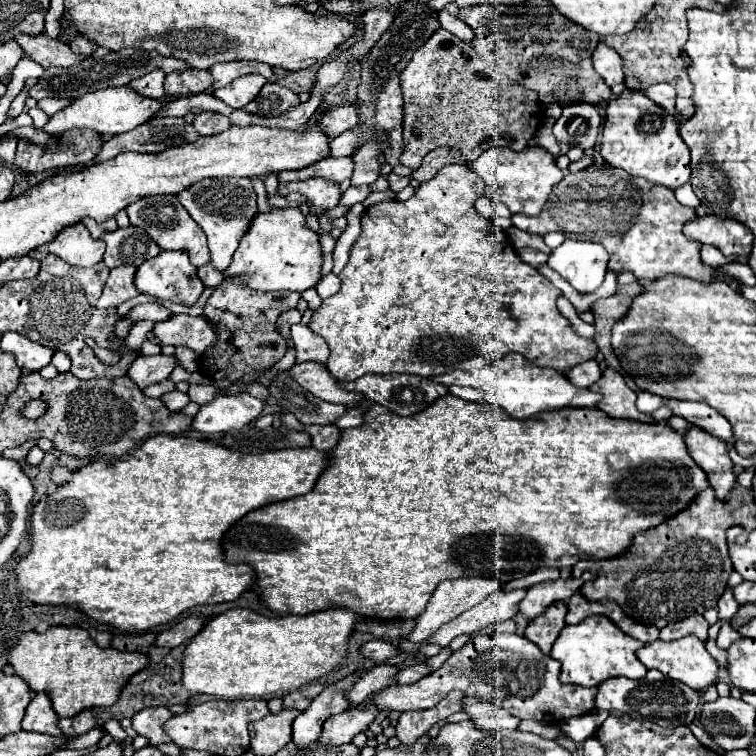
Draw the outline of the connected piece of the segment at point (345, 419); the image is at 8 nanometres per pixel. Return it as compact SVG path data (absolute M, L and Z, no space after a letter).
M355 407L345 411L345 415L341 415L341 419L337 419L337 427L339 429L349 429L349 427L359 427L363 423L363 409Z

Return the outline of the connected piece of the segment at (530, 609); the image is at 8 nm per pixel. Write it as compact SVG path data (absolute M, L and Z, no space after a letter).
M585 575L583 577L559 577L555 581L543 581L531 589L527 589L525 599L519 603L519 613L525 615L527 619L535 619L539 617L553 601L567 601L573 593L577 593L583 583L585 583Z

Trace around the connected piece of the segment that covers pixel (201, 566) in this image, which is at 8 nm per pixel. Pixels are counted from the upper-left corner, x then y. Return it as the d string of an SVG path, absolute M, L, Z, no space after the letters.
M153 435L137 451L133 451L129 457L123 457L123 459L117 459L117 461L95 459L95 461L83 465L81 469L77 469L73 473L71 481L67 481L61 487L57 487L57 491L53 495L41 499L33 507L33 511L31 511L31 529L29 529L31 549L17 565L17 587L35 605L77 605L79 611L83 611L89 619L95 619L99 625L111 625L111 627L115 627L115 629L119 629L123 633L149 631L149 629L153 629L157 625L173 621L185 609L195 607L195 605L205 605L205 603L211 605L211 603L233 601L233 599L237 599L243 591L247 591L253 585L255 573L253 573L253 569L249 565L237 565L235 567L235 565L227 565L225 563L223 549L221 549L221 533L225 533L225 529L229 529L235 523L235 519L241 519L243 515L247 515L253 509L259 509L259 507L269 505L269 503L277 503L277 501L283 501L283 499L291 499L291 497L309 493L313 489L317 477L321 475L321 471L325 467L327 467L327 453L321 453L321 451L317 451L313 447L272 450L259 453L259 455L247 455L247 453L229 451L229 449L225 449L221 445L211 443L211 441L191 439L191 437L183 437L183 435L179 435L179 437Z

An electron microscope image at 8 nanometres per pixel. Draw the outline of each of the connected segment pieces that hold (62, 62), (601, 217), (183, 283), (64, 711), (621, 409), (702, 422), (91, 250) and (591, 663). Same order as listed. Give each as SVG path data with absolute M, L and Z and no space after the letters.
M43 33L41 35L17 35L15 41L23 47L27 59L39 63L41 67L63 67L63 69L67 69L73 63L83 61L81 55L75 55L71 51L71 47L67 47L65 43L59 43L57 39L51 39Z
M591 165L579 173L567 173L553 187L541 215L513 215L511 221L517 229L527 233L545 235L549 231L561 231L563 235L573 233L577 239L603 243L611 255L609 269L615 273L631 271L641 285L667 273L709 283L715 279L715 269L703 265L701 243L687 239L681 231L693 217L695 209L681 205L675 199L673 189L631 177L609 165Z
M161 251L157 257L145 261L135 275L135 285L141 293L155 295L159 299L167 299L181 305L195 305L199 295L203 293L203 283L197 277L197 269L191 265L187 251Z
M49 627L45 633L29 631L9 655L15 673L25 679L35 693L45 693L59 717L73 717L83 709L109 707L119 699L123 685L131 675L149 665L145 653L99 649L89 633L81 627Z
M605 369L601 379L597 383L593 383L593 387L589 387L589 389L603 395L603 399L599 401L597 407L601 411L605 411L607 415L611 415L615 419L619 419L619 417L635 419L635 421L643 419L643 423L653 423L651 415L645 415L635 407L637 393L627 387L625 379L617 371Z
M667 401L667 407L671 407L671 411L683 419L687 419L691 425L701 427L703 431L711 433L717 439L723 439L729 449L733 447L731 443L731 431L729 431L729 423L725 417L721 417L717 411L713 411L713 407L709 407L707 403L691 403L691 401Z
M77 223L61 231L55 241L41 245L37 251L53 253L75 267L93 267L103 259L105 243L103 239L91 239L87 227Z
M589 615L589 619L577 625L563 627L557 641L553 643L551 657L561 661L561 683L597 687L611 677L641 679L647 673L647 667L635 655L641 645L641 641L625 635L611 619L605 619L603 615Z

